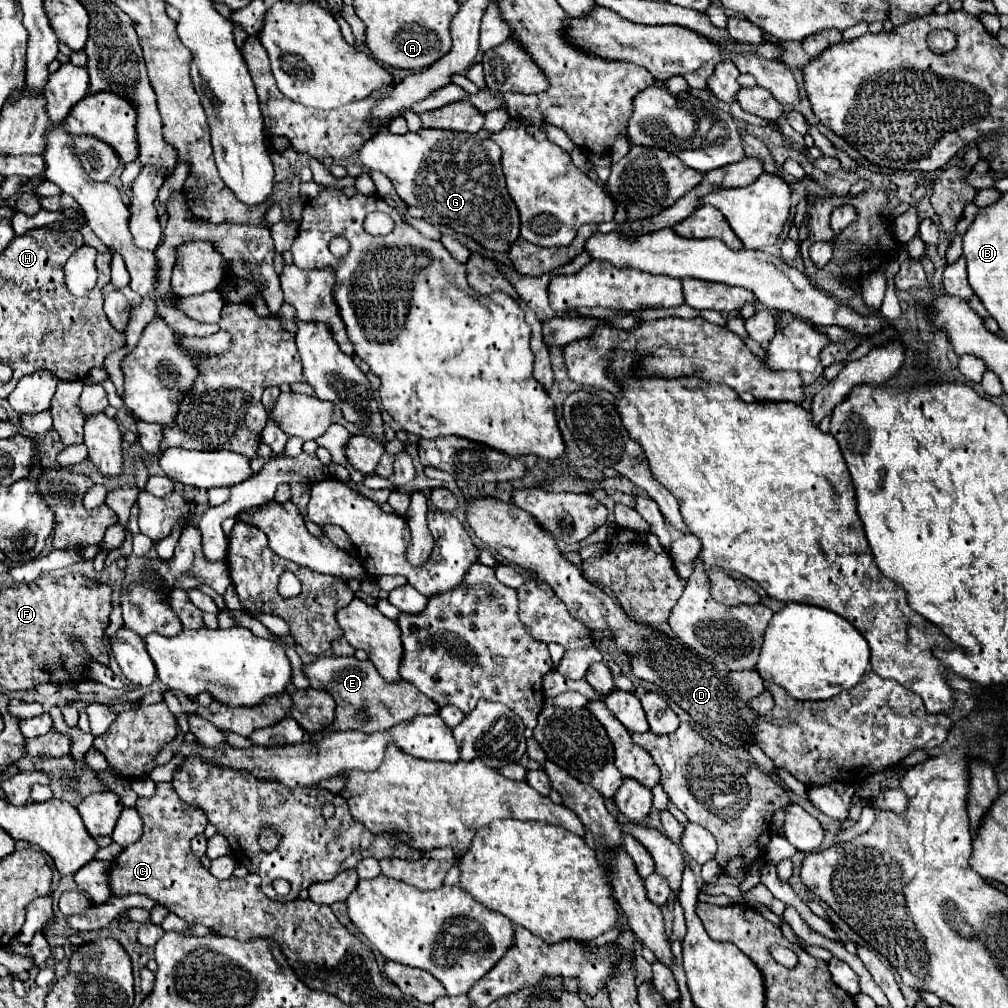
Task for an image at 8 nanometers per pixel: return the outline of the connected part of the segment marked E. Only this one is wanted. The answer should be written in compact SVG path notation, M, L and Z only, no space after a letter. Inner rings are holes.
M321 657L315 663L309 663L303 667L305 677L311 681L311 687L329 691L337 703L335 710L335 721L321 732L311 735L311 740L315 744L330 731L347 731L347 729L359 729L365 733L375 733L375 731L387 731L393 725L399 725L403 721L409 721L417 715L431 715L439 711L439 705L425 697L413 683L409 681L397 681L389 683L385 681L373 661L359 661L357 657ZM359 709L365 709L371 717L369 723L359 723L355 721L355 713Z

